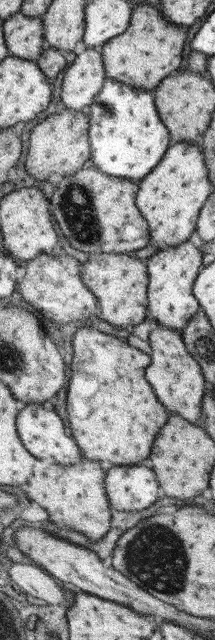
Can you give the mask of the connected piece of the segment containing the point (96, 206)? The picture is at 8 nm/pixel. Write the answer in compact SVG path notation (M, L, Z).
M87 162L83 167L77 169L74 173L69 173L60 180L55 180L56 189L52 193L52 199L49 203L49 212L51 219L56 221L56 227L64 235L70 247L83 251L84 253L122 253L127 251L137 251L146 245L154 245L149 239L147 223L140 215L138 208L135 206L134 198L137 192L136 183L119 177L111 177L100 173L97 169Z

